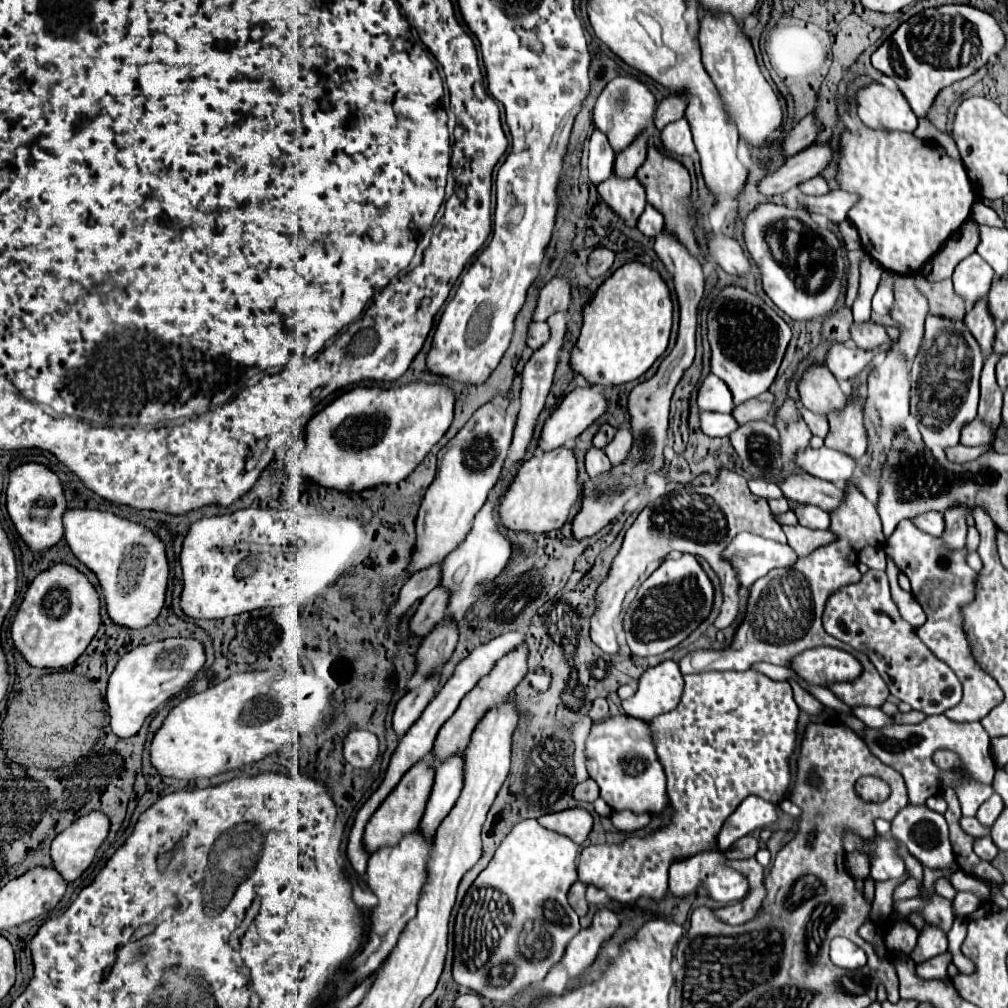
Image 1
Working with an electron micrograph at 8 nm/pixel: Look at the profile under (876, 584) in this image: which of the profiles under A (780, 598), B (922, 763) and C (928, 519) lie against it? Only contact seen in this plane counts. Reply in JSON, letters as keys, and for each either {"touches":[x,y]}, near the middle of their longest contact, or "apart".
{"A":{"touches":[849,644]},"B":{"touches":[935,714]},"C":"apart"}

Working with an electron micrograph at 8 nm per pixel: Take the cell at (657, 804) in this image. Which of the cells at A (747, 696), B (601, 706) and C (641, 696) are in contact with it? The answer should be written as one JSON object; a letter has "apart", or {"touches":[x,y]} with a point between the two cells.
{"A":{"touches":[659,761]},"B":{"touches":[602,719]},"C":{"touches":[635,717]}}

